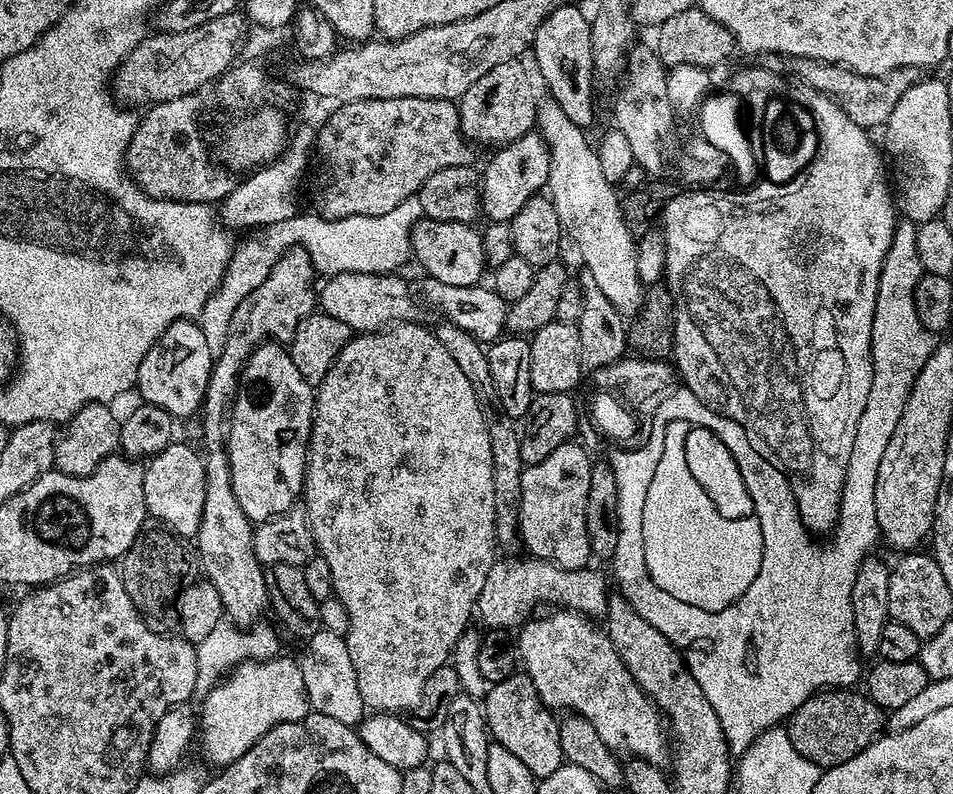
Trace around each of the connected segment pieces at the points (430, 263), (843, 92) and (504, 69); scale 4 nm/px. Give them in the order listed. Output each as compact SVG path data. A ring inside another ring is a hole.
M421 218L415 226L412 227L412 256L422 267L428 271L427 275L431 279L442 282L446 286L470 286L477 287L480 280L486 276L486 261L484 251L482 250L482 235L479 231L475 232L472 224L463 224L462 222L438 222Z
M795 58L794 66L807 87L829 96L838 107L846 110L846 116L852 122L865 130L883 129L894 106L898 106L898 98L902 98L902 94L906 94L906 90L910 90L910 86L914 86L922 76L918 68L899 68L887 76L863 76L840 64L823 64L820 60L810 58Z
M520 60L498 62L494 70L486 70L470 90L460 97L460 127L469 137L489 140L492 146L512 144L536 128L538 95L532 89L532 80Z

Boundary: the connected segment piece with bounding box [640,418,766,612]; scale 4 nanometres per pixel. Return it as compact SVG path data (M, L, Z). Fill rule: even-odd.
M670 418L670 420L666 420L664 422L664 426L662 426L662 448L660 448L660 456L658 456L658 460L656 460L656 466L652 468L652 478L650 478L650 482L648 482L648 486L646 486L646 490L644 490L644 500L642 500L642 522L640 522L640 530L642 530L642 552L644 552L644 568L646 568L646 576L648 576L648 580L650 580L650 584L656 588L656 590L660 590L660 592L664 592L664 594L668 594L670 598L674 598L676 602L682 602L682 604L686 604L686 606L692 606L692 608L696 608L696 610L700 610L702 612L702 608L734 608L736 604L740 604L744 598L746 598L746 594L750 592L750 588L756 584L756 580L760 578L760 574L764 572L764 556L766 556L766 536L764 536L764 522L762 522L762 518L760 518L760 512L756 510L756 512L752 512L752 514L748 514L748 516L738 516L738 518L734 518L734 516L724 516L722 512L720 512L720 508L718 508L718 504L714 502L714 498L710 496L710 492L706 490L706 486L698 480L698 478L692 478L690 476L690 472L686 470L686 464L684 464L684 460L682 460L682 456L684 456L684 450L686 450L686 442L688 442L688 426L692 424L692 420L688 420L688 418ZM708 522L716 522L716 524L724 524L728 530L726 530L726 544L724 546L730 546L732 550L738 550L740 554L736 554L738 556L738 564L740 566L736 566L738 568L738 572L736 572L736 578L720 578L720 574L716 574L714 572L714 578L710 578L702 568L702 562L700 560L706 560L706 558L710 558L712 554L708 554L706 550L706 546L712 546L712 544L708 544L708 538L702 538L702 524L708 524Z

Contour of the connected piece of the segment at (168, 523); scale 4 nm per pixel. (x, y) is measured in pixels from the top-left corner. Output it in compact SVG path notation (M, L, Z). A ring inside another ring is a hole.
M167 444L157 456L147 461L144 473L144 501L148 516L159 522L169 532L181 538L195 537L202 522L202 510L206 506L206 466L204 457L188 444Z

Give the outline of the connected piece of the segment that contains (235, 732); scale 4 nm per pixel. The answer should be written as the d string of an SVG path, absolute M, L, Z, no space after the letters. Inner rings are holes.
M283 654L237 664L223 682L206 693L203 700L204 713L202 710L198 716L198 744L200 742L205 758L215 766L234 763L254 746L254 742L258 742L258 738L262 738L262 734L279 724L298 722L310 711L300 665Z

